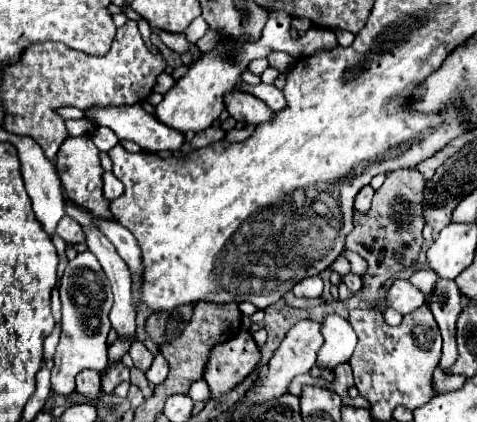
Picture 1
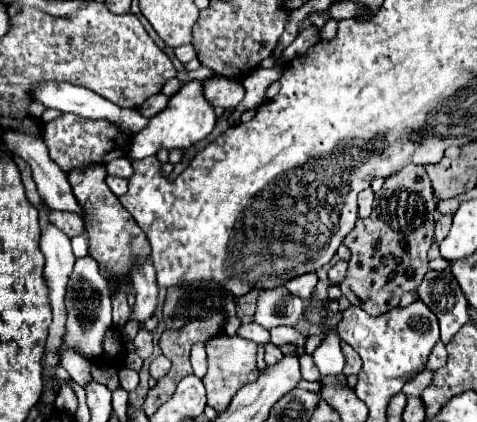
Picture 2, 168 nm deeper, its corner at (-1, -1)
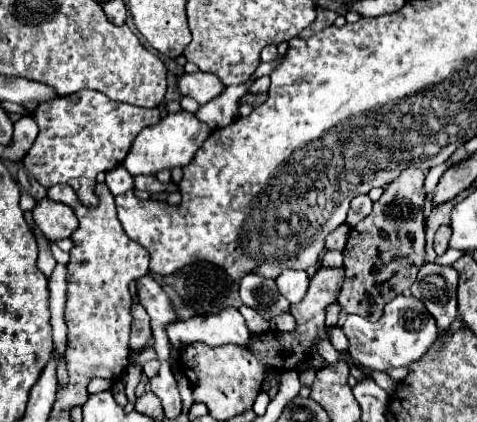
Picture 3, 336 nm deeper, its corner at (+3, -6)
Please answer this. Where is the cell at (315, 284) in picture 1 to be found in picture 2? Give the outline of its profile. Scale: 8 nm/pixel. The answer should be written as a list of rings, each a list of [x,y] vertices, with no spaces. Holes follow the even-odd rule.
[[[305,273],[305,275],[301,275],[301,277],[295,277],[295,279],[291,279],[285,287],[293,293],[293,295],[297,295],[297,297],[301,297],[301,299],[309,299],[311,295],[313,295],[313,291],[315,291],[315,287],[317,287],[317,275],[315,273]]]

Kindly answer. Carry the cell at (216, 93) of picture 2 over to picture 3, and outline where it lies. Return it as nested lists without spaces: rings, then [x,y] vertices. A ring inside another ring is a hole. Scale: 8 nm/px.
[[[195,72],[195,74],[181,74],[177,78],[177,88],[181,96],[189,96],[197,100],[199,104],[205,104],[213,100],[217,94],[223,92],[223,84],[217,76],[207,72]]]

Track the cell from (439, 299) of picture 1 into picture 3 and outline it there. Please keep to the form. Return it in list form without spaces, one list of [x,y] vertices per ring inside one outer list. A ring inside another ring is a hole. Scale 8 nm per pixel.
[[[425,262],[411,286],[413,296],[433,314],[439,330],[449,328],[457,316],[457,280],[459,274],[453,266]]]

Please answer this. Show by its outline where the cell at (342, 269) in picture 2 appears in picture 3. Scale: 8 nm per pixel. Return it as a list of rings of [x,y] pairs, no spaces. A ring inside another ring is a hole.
[[[327,250],[327,252],[323,254],[321,264],[323,264],[323,266],[335,266],[335,268],[343,266],[343,252],[341,252],[341,250]]]

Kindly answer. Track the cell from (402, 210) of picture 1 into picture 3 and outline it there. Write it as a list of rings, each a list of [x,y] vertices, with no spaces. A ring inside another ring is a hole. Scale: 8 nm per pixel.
[[[409,166],[399,174],[373,204],[373,210],[349,232],[345,256],[345,282],[339,294],[339,306],[347,314],[359,314],[377,322],[383,308],[397,294],[405,292],[417,278],[417,270],[425,258],[425,218],[423,218],[423,192],[425,174]]]

